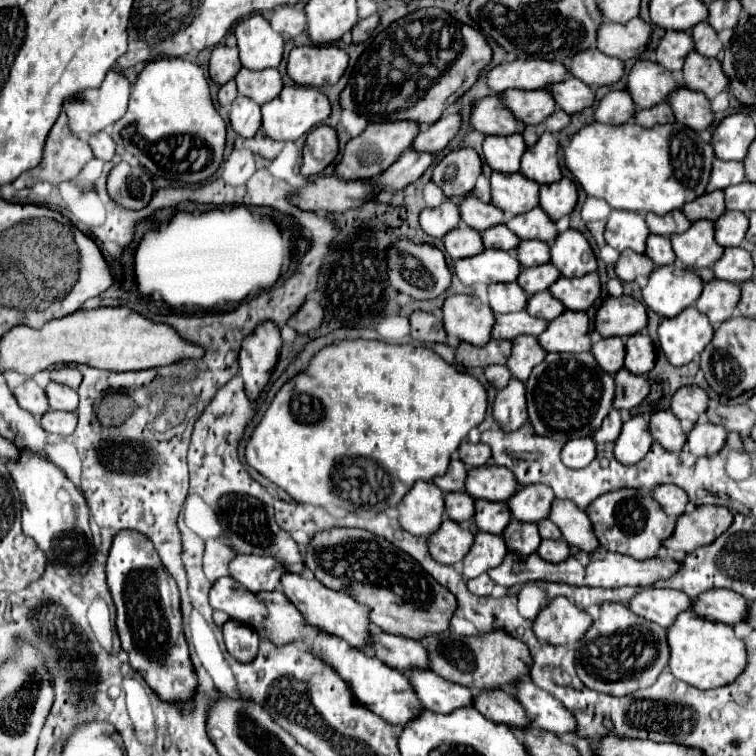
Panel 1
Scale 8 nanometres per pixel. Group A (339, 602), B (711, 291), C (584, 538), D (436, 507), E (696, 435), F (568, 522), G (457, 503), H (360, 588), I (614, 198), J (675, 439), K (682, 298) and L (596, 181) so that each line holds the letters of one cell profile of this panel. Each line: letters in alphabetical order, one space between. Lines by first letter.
A
B
C F
D
E
G
H
I L
J
K

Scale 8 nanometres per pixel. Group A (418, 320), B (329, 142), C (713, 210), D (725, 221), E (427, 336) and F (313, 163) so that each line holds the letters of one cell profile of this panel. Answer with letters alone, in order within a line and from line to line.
A E
B F
C
D

